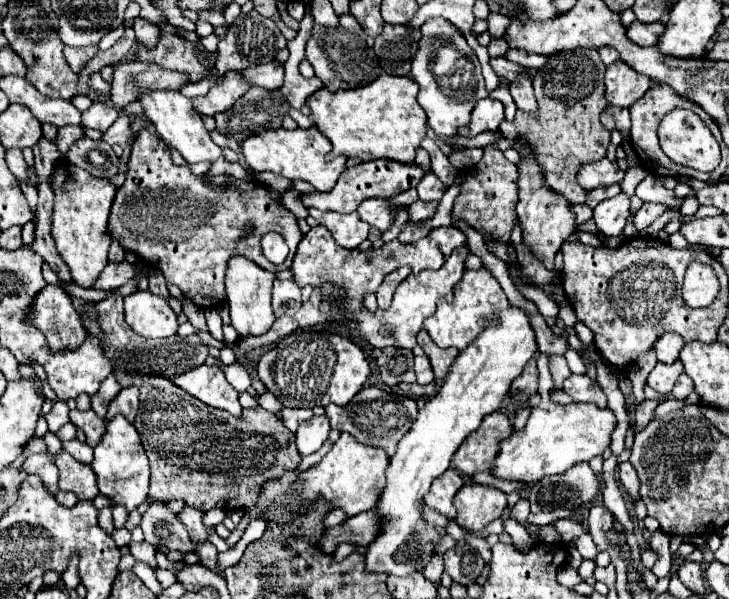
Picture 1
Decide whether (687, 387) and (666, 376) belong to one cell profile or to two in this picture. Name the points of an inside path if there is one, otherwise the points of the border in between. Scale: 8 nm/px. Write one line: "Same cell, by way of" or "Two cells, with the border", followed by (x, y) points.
Two cells, with the border (668, 396), (671, 394), (678, 377), (685, 372)

